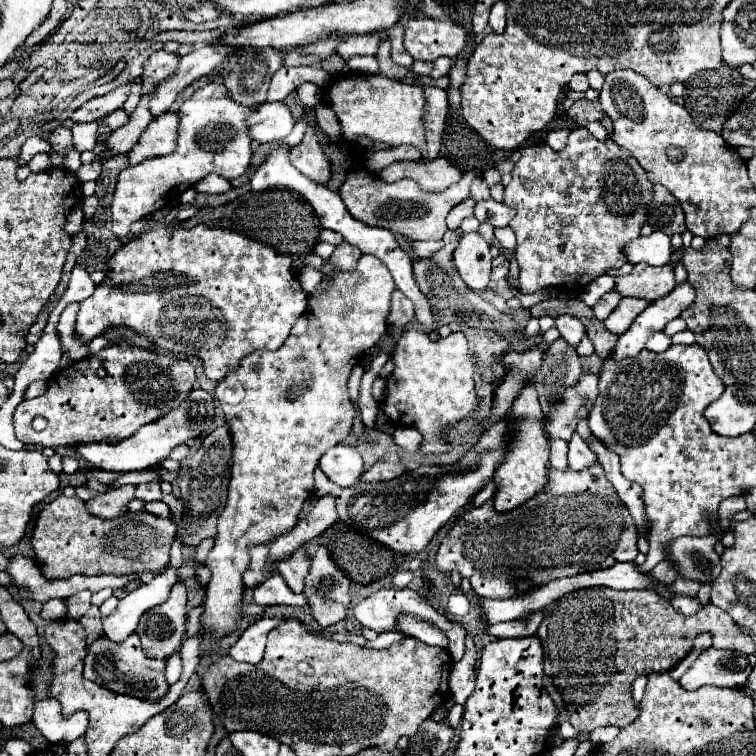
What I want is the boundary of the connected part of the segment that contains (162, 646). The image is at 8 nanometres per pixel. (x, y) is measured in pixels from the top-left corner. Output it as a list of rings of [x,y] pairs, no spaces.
[[[178,581],[168,599],[140,617],[136,629],[144,655],[150,659],[168,659],[184,641],[186,633],[186,587]]]

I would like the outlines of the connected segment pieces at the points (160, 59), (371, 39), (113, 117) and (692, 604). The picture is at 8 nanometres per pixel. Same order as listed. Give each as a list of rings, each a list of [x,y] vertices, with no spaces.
[[[166,51],[152,53],[142,67],[142,95],[146,95],[158,81],[172,75],[178,61],[180,57],[174,53],[166,53]]]
[[[376,31],[366,35],[354,35],[354,33],[340,35],[336,51],[342,55],[344,61],[348,61],[352,55],[374,55],[378,51],[378,45],[386,37],[388,37],[386,31]]]
[[[116,109],[114,113],[110,113],[110,115],[104,119],[104,123],[106,123],[112,131],[118,129],[118,127],[122,127],[126,121],[128,121],[128,115],[126,115],[122,109]]]
[[[672,595],[672,607],[680,613],[680,615],[696,615],[696,611],[700,609],[698,599],[692,597],[684,597],[684,595]]]

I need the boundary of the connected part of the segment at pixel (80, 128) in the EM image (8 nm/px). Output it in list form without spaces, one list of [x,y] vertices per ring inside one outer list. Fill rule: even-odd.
[[[98,121],[94,123],[76,123],[70,131],[72,131],[72,145],[76,151],[90,151],[96,145],[96,137],[98,137]]]

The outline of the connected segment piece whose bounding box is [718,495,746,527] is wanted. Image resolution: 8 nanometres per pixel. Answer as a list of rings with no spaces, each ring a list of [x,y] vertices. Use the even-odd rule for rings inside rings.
[[[744,495],[728,497],[719,505],[718,515],[723,527],[729,525],[729,518],[746,509],[746,499]]]

